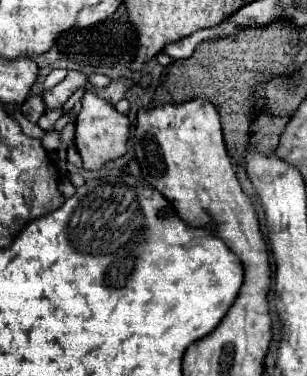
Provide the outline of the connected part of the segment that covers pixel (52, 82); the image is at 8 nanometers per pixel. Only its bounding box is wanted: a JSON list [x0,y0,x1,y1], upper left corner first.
[43,69,67,91]

